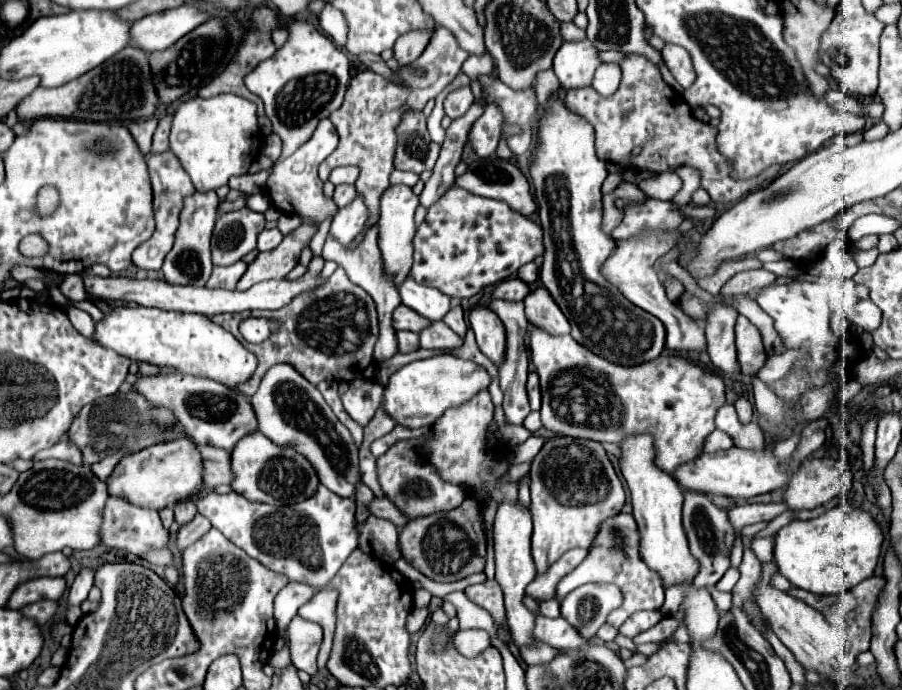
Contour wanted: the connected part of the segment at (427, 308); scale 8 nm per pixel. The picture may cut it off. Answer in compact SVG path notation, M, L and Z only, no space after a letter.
M407 277L399 285L399 295L401 295L403 305L411 307L413 311L421 313L423 317L427 317L431 321L441 321L447 315L447 311L451 309L451 299L445 293L419 285L413 277Z

